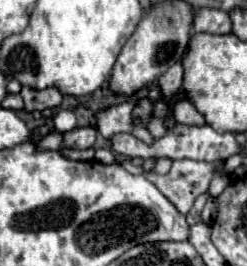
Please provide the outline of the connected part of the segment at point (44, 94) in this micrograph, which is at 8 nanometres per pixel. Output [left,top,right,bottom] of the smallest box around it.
[20,86,63,114]

